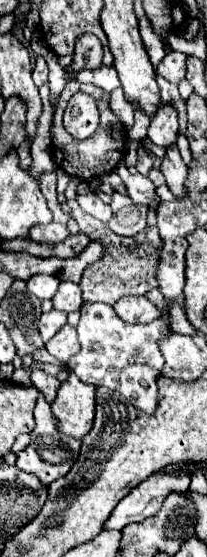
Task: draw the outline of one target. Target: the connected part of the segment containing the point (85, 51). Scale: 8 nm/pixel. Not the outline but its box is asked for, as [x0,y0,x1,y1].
[66,35,102,75]

